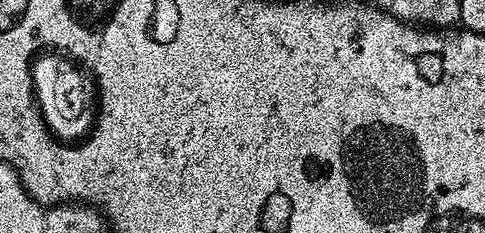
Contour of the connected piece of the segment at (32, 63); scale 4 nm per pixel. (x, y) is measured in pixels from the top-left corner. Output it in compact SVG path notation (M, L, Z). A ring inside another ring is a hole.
M42 42L33 46L26 59L24 75L26 76L28 87L30 87L32 108L40 114L46 132L50 132L50 136L82 134L86 138L90 128L100 122L100 106L102 106L102 96L96 96L94 92L90 92L100 82L94 76L94 67L87 63L86 59L75 55L74 52L69 52L66 48L58 48L51 42Z

